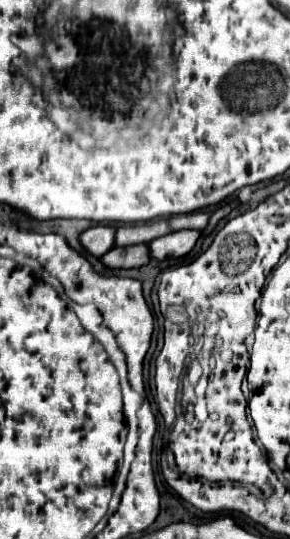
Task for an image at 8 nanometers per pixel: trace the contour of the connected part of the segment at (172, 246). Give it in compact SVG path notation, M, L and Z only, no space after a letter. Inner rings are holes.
M191 229L167 233L167 235L163 235L163 237L149 243L151 257L155 257L159 261L163 261L167 257L183 257L193 249L199 235L201 235L199 231L191 231Z

